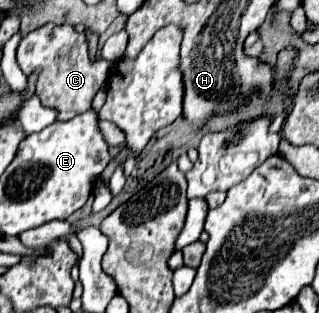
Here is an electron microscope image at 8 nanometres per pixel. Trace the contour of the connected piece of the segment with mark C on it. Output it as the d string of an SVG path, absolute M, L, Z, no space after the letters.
M47 23L29 33L19 43L16 59L25 75L29 75L33 69L41 69L37 79L37 97L45 107L55 107L59 111L57 119L71 119L83 111L89 111L95 93L103 87L109 77L109 69L113 67L113 63L103 59L91 63L85 33L75 31L68 24Z

